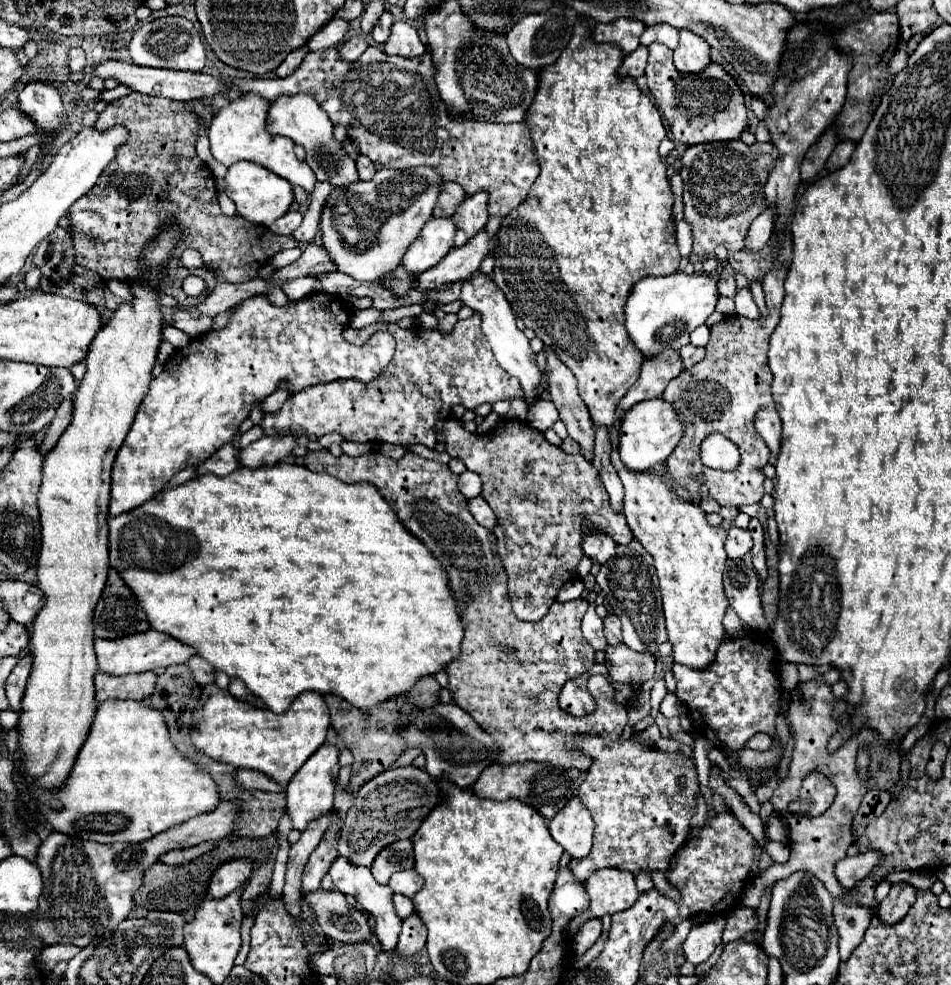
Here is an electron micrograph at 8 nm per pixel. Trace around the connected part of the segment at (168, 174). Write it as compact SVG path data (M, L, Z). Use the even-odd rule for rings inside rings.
M129 93L113 103L107 105L95 123L98 131L105 131L114 125L123 125L129 133L127 141L123 143L123 153L117 153L113 163L105 167L101 179L97 181L97 187L89 191L89 195L83 195L73 203L71 211L71 223L75 229L75 251L77 251L77 263L85 269L97 271L103 279L119 279L123 283L133 283L141 269L141 251L157 237L163 225L173 223L181 225L181 241L175 245L173 255L169 259L167 271L165 271L165 283L159 283L159 291L165 295L179 297L183 291L183 279L189 275L197 275L207 283L205 295L213 291L217 285L217 277L209 269L185 269L179 261L181 253L185 249L197 249L205 261L205 265L217 265L221 269L221 275L229 279L231 283L245 283L255 277L259 277L259 269L271 261L271 257L287 247L297 247L297 241L293 235L275 235L271 229L255 225L243 217L227 217L221 213L217 203L217 187L215 177L209 171L209 167L197 157L195 143L199 139L199 121L205 121L205 125L211 125L213 119L213 107L203 103L201 99L195 101L173 101L173 99L157 99L147 95L135 95Z

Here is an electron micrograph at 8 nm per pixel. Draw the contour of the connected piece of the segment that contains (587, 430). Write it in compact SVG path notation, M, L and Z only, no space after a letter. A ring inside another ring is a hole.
M545 347L547 353L547 381L549 381L549 399L555 403L561 421L567 427L571 439L575 439L581 447L581 455L587 461L593 461L593 447L595 447L595 427L589 417L589 411L583 399L577 393L577 379L573 373Z

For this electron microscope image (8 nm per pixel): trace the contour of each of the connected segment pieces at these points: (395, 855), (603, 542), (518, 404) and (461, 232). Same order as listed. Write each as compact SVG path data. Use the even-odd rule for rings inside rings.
M397 841L397 845L385 847L377 855L377 859L371 867L371 873L379 885L387 885L387 881L391 879L393 873L403 871L403 869L413 869L413 865L415 865L413 843L411 841Z
M595 533L595 535L587 535L585 541L583 541L583 551L585 555L593 561L593 563L607 563L613 555L615 555L615 543L613 539L609 539L607 535L601 535L601 533Z
M513 399L513 401L511 401L511 411L509 411L507 419L513 419L513 421L525 421L527 409L529 409L529 405L527 405L523 399Z
M479 191L471 195L459 209L457 215L453 215L453 221L457 225L457 237L455 237L455 247L465 245L477 231L481 231L489 219L487 213L487 201L489 193Z

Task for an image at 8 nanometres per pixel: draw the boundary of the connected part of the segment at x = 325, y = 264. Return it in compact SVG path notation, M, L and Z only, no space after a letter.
M309 243L303 249L303 255L297 263L277 269L273 283L277 283L279 287L287 281L287 279L295 279L295 277L307 277L307 275L321 275L321 273L331 273L337 271L333 259L329 257L327 249L317 245L317 243Z

